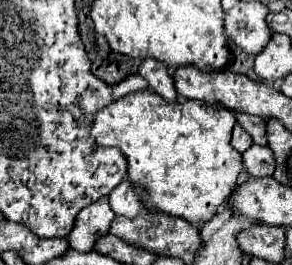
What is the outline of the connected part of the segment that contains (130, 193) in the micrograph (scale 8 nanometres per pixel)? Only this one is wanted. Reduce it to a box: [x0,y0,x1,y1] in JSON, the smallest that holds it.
[110,181,144,217]

